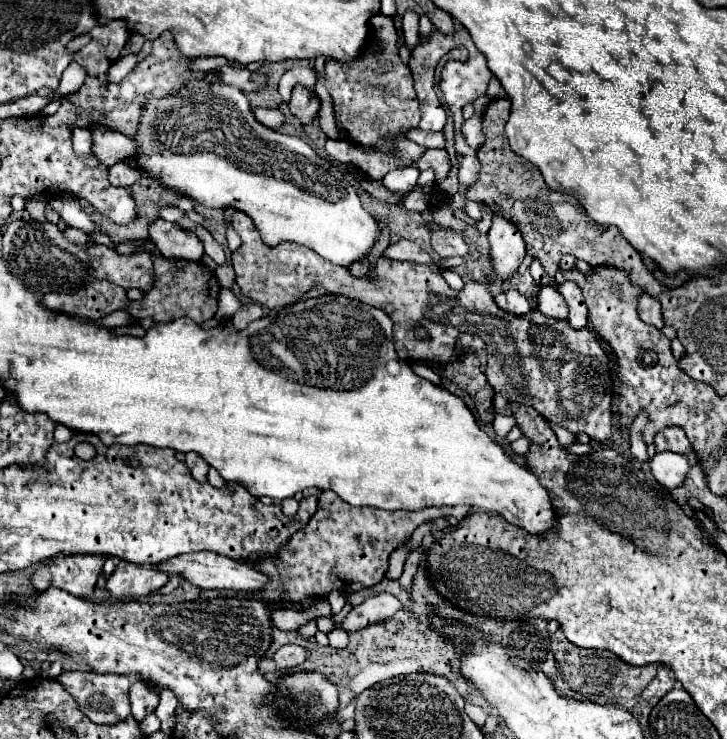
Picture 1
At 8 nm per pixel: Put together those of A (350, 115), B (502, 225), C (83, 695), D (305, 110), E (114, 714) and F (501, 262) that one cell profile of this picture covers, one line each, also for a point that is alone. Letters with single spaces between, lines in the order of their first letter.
A
B F
C E
D

